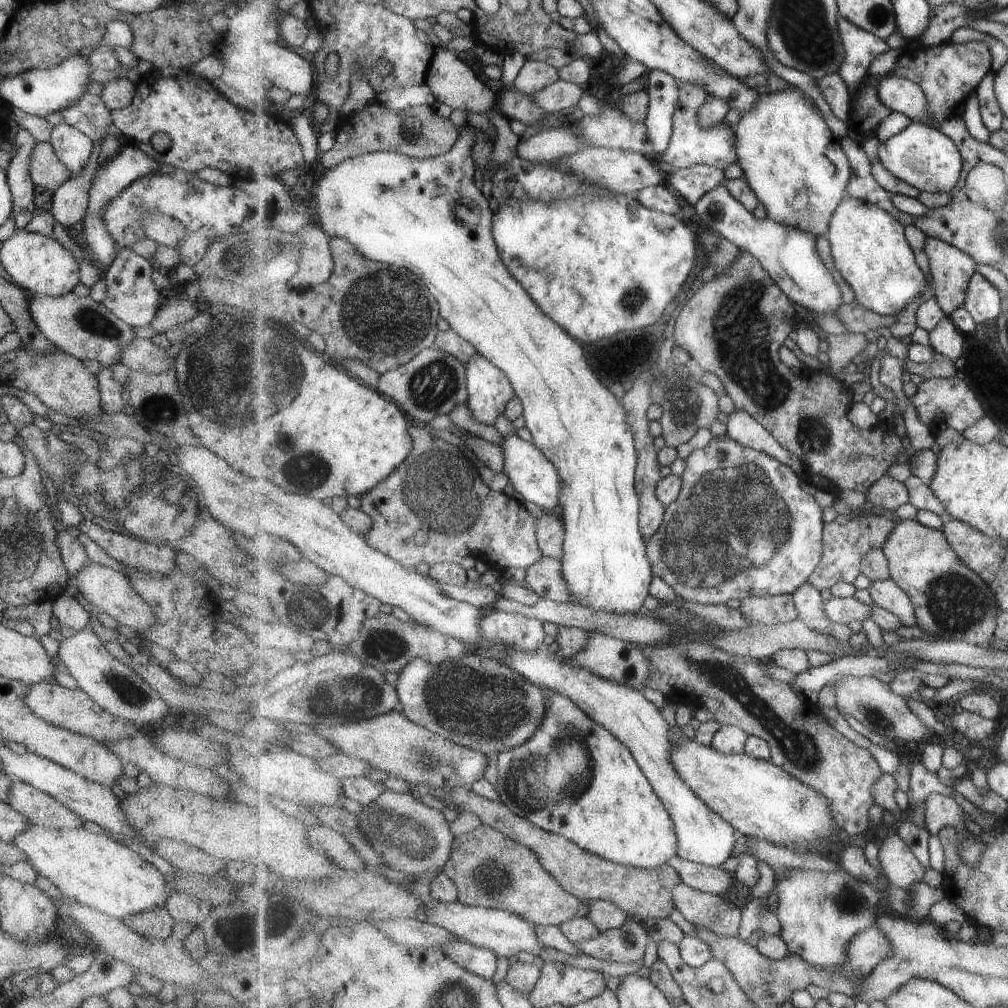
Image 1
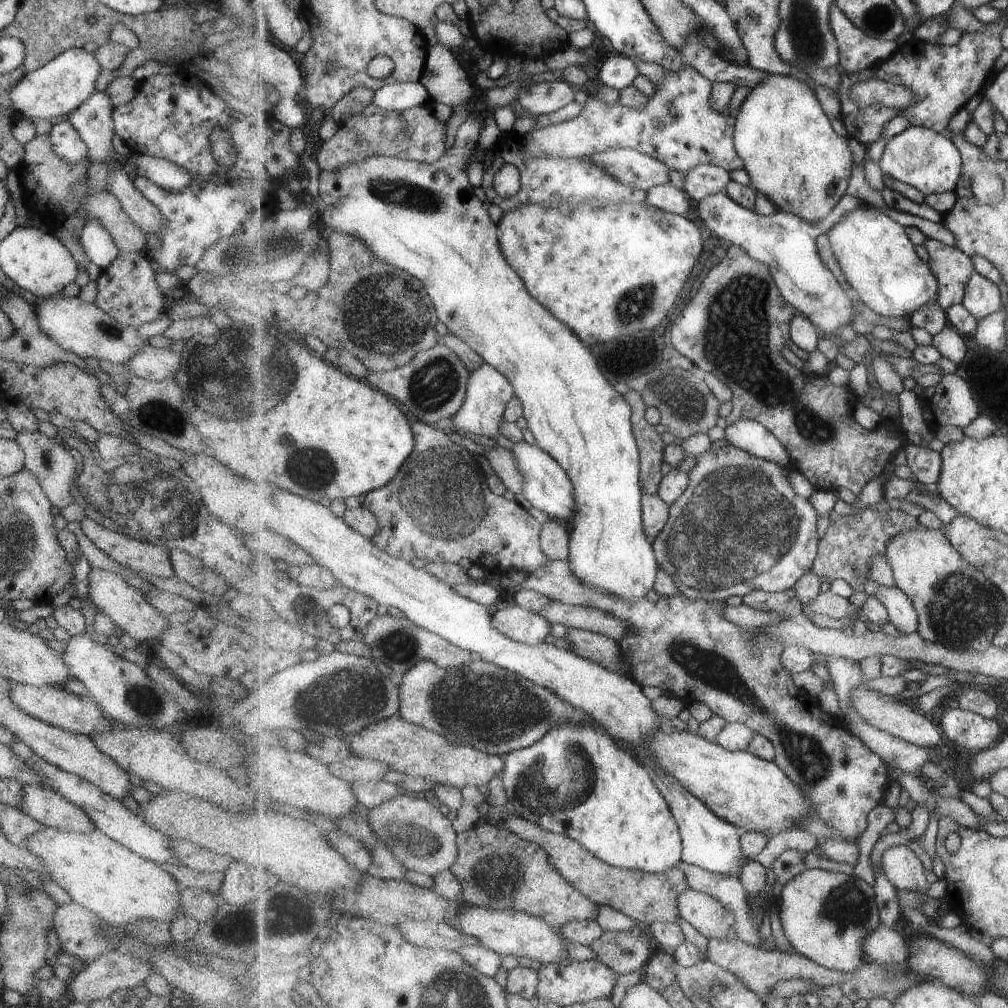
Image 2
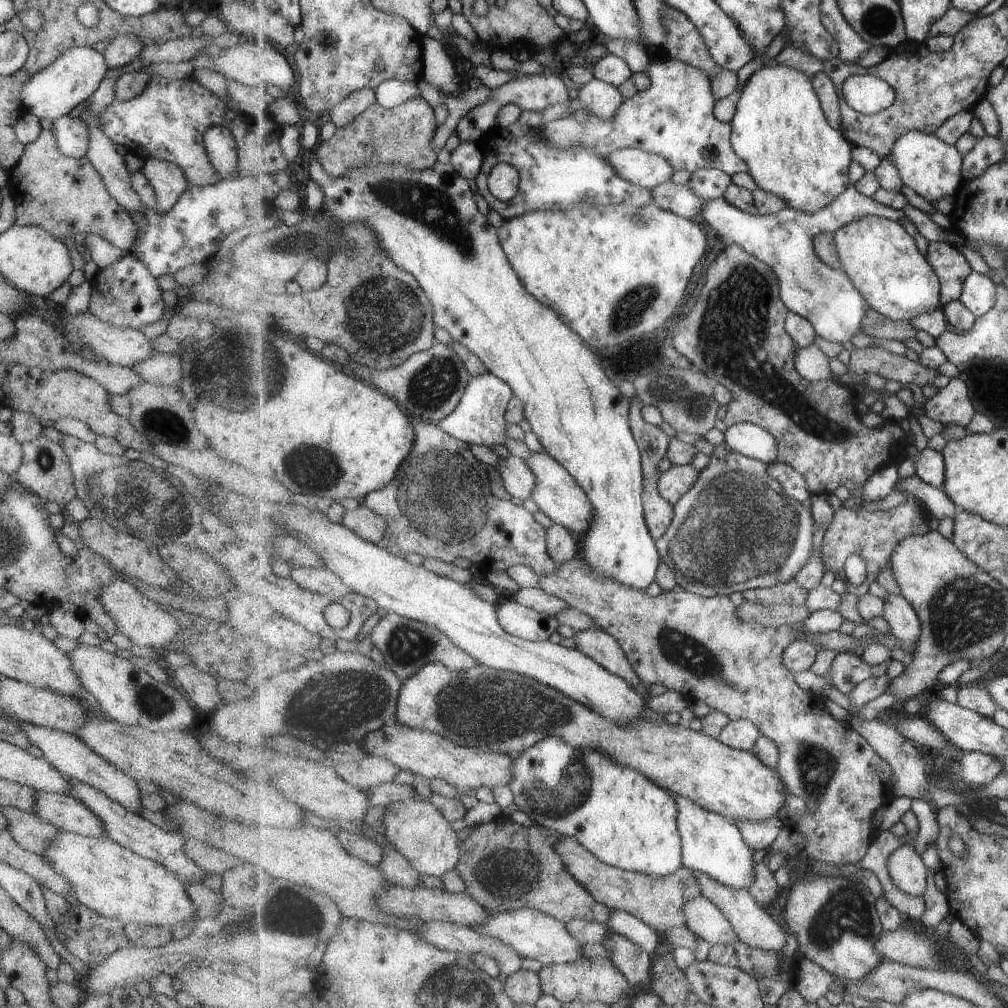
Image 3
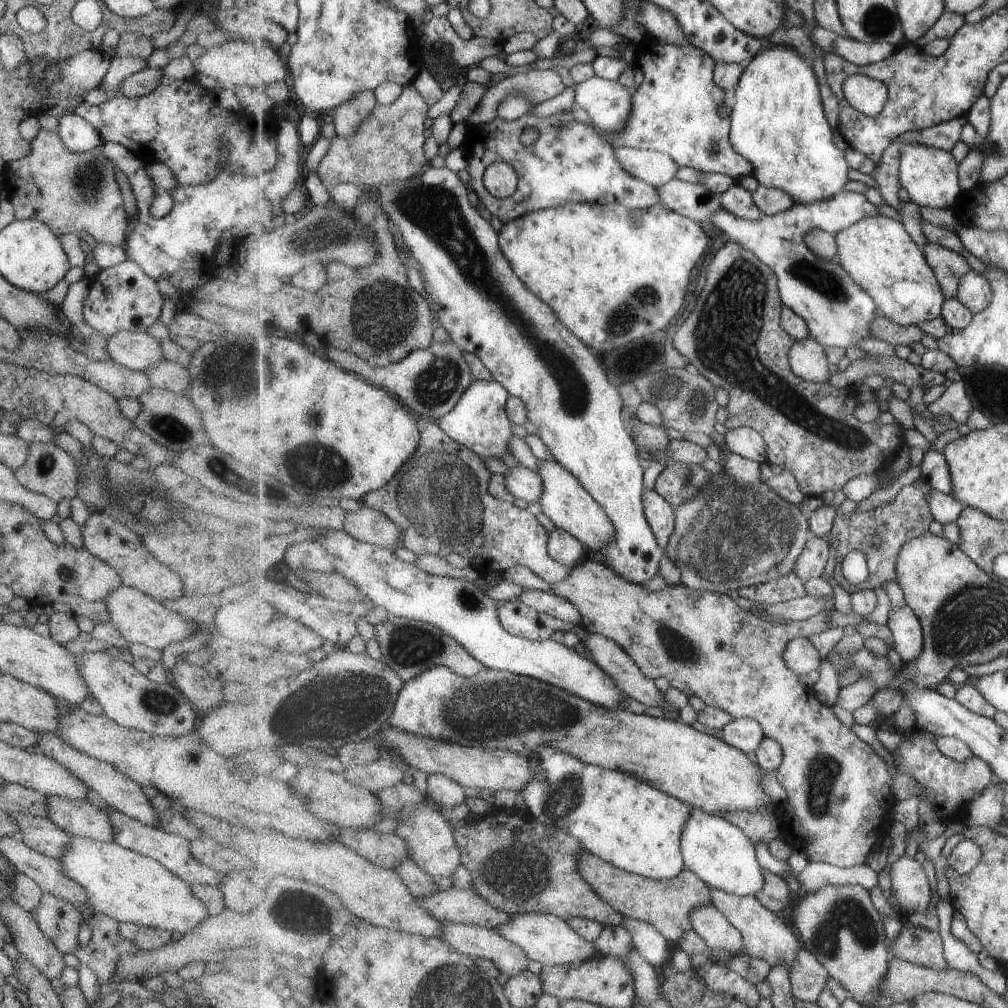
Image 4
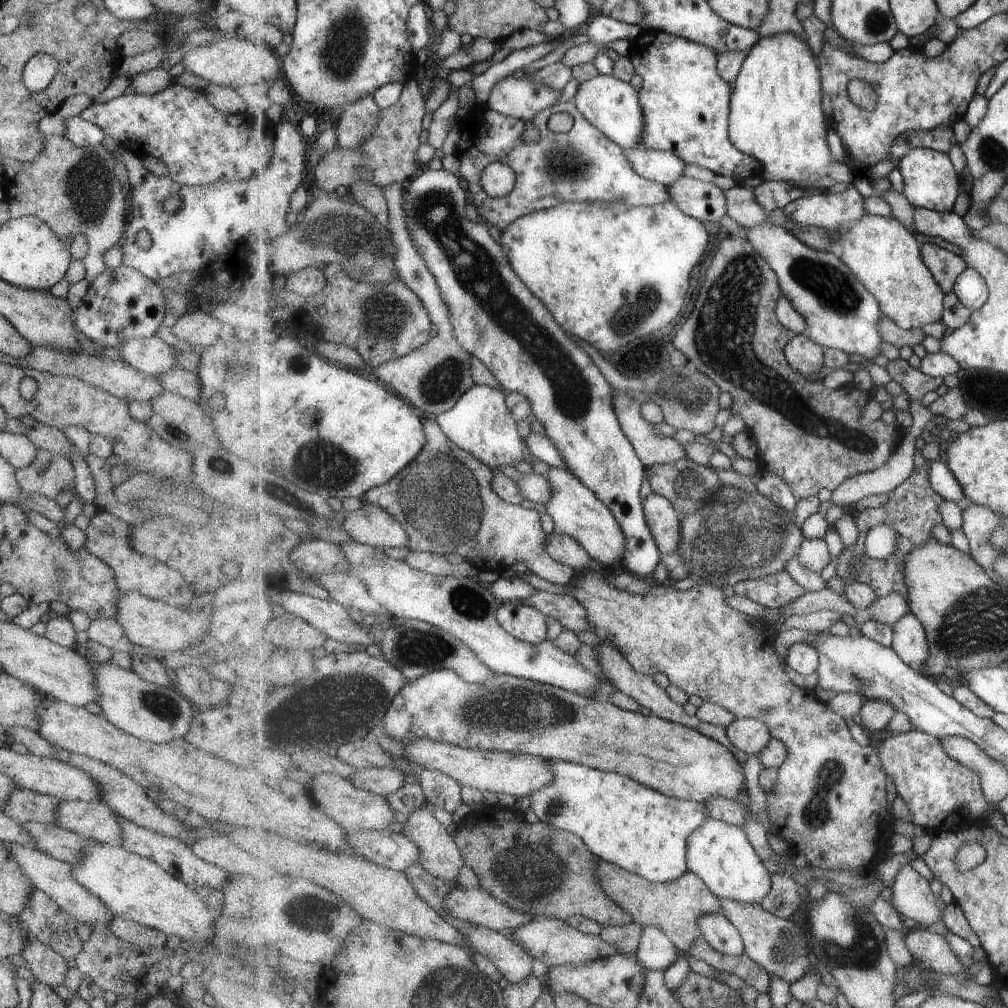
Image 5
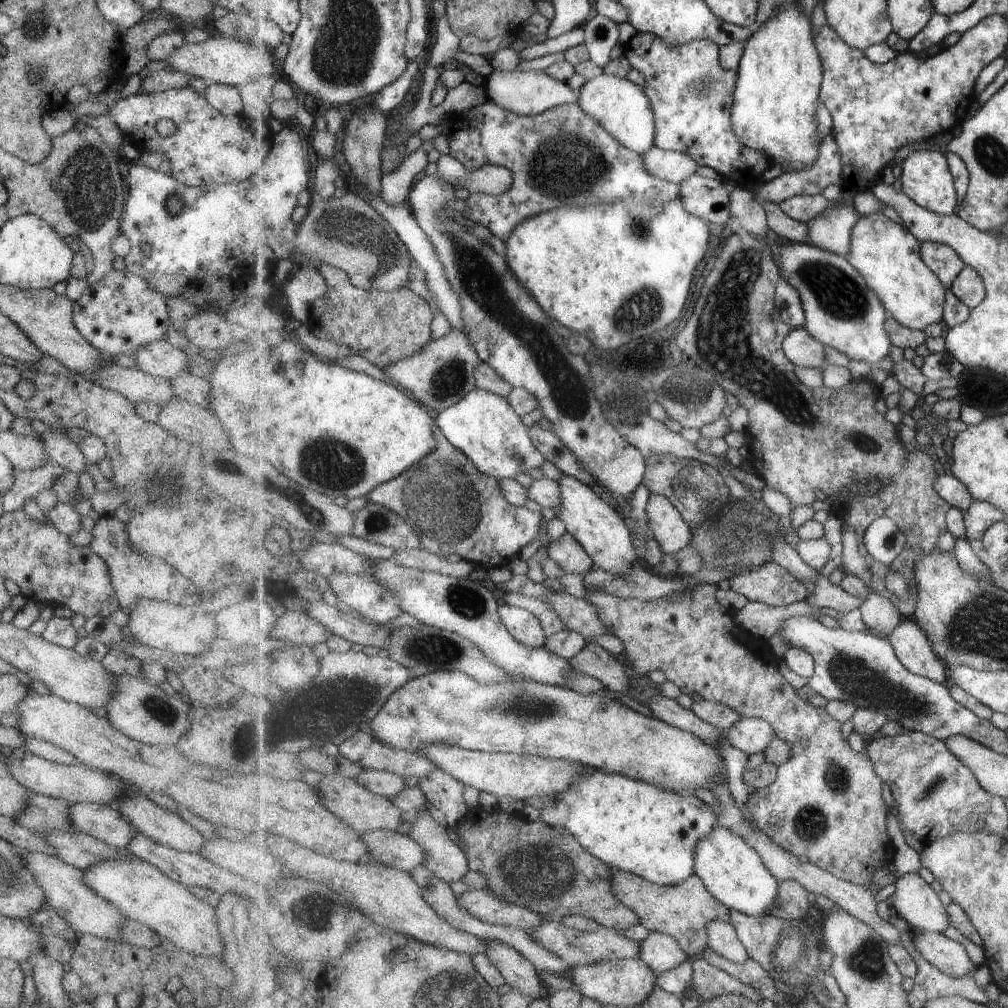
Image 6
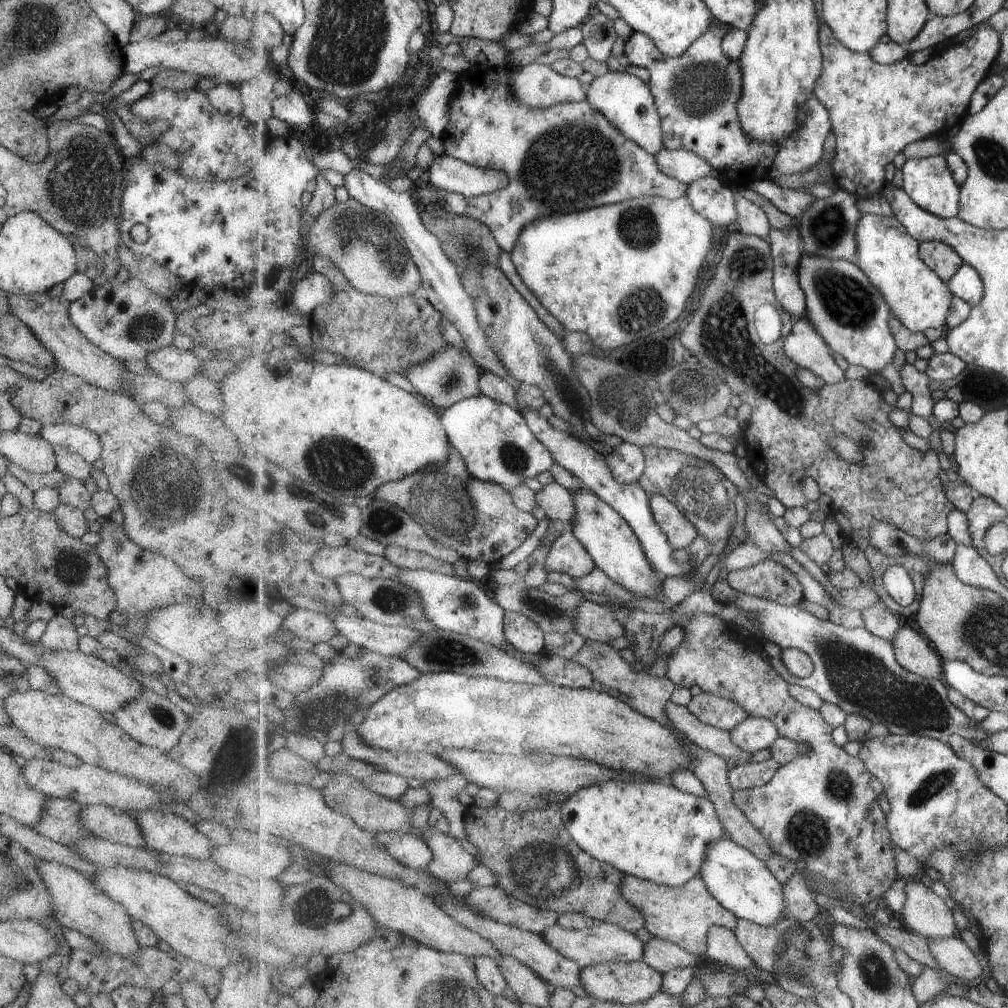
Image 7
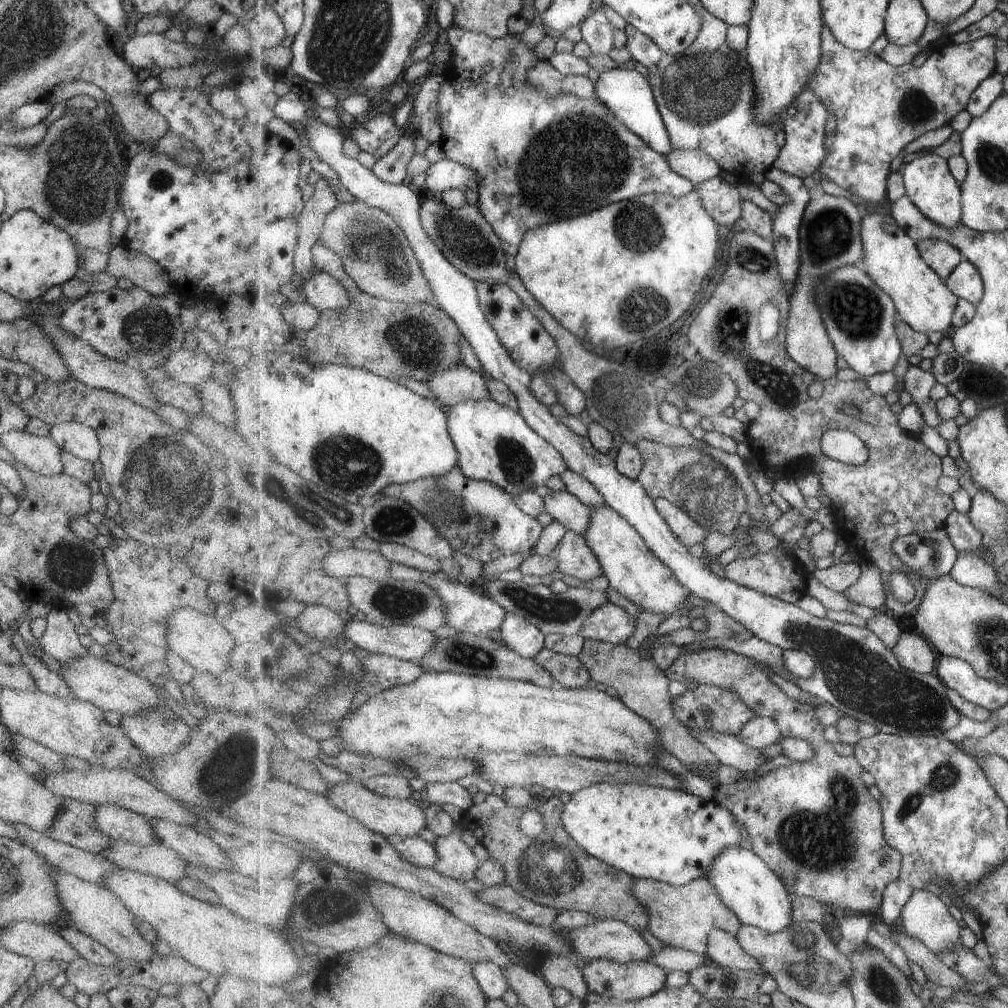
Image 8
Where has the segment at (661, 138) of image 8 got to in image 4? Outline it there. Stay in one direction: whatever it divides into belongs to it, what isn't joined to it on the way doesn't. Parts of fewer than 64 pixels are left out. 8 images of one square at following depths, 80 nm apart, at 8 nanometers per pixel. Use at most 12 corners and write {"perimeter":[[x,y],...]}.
{"perimeter":[[598,75],[574,85],[596,129],[625,130],[631,89]]}

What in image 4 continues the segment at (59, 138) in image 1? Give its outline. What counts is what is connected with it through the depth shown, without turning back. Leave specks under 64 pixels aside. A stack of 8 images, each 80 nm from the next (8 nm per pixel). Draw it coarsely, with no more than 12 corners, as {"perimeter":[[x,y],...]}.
{"perimeter":[[74,113],[62,115],[56,134],[69,152],[104,145],[97,130]]}

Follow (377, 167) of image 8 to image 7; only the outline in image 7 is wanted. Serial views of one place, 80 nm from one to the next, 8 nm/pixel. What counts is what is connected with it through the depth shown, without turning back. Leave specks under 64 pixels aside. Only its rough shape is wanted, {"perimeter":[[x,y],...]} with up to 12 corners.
{"perimeter":[[427,126],[417,127],[385,164],[381,179],[401,178],[416,167]]}

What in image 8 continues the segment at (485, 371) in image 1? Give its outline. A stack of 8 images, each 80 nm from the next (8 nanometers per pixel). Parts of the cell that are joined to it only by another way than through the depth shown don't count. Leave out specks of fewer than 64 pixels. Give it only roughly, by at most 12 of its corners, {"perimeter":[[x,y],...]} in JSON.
{"perimeter":[[495,400],[449,409],[459,466],[515,498],[569,470]]}

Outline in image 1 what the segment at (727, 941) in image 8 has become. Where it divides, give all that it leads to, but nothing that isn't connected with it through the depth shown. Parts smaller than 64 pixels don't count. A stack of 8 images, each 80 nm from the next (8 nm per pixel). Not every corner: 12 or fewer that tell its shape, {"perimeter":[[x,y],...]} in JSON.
{"perimeter":[[681,883],[674,904],[695,927],[738,938],[742,910]]}

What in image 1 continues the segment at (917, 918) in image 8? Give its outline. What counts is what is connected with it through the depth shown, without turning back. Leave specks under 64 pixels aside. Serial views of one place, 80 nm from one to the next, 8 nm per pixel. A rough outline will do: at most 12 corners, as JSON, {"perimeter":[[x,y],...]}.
{"perimeter":[[894,831],[879,860],[893,888],[923,882],[925,868]]}

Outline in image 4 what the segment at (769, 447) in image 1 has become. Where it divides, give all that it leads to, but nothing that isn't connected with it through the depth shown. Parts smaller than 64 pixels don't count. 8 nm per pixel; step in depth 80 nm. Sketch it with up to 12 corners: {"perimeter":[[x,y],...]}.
{"perimeter":[[751,427],[729,429],[725,444],[747,459],[767,463],[767,442]]}

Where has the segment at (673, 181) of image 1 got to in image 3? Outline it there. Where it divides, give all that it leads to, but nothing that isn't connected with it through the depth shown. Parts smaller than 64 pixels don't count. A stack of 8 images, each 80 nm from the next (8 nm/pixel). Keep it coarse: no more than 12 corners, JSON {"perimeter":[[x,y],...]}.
{"perimeter":[[699,169],[687,186],[704,201],[723,197],[731,176]]}

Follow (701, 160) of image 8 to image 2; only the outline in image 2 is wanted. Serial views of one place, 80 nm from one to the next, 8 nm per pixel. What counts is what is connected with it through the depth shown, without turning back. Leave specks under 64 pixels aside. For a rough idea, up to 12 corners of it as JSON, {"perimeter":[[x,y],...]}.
{"perimeter":[[633,148],[591,160],[631,188],[670,182],[671,168]]}

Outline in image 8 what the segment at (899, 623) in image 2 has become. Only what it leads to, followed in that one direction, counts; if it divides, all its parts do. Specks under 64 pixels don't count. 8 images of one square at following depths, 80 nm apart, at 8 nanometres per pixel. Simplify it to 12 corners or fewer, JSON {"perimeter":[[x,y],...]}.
{"perimeter":[[903,632],[894,648],[899,663],[934,674],[937,658],[928,640]]}

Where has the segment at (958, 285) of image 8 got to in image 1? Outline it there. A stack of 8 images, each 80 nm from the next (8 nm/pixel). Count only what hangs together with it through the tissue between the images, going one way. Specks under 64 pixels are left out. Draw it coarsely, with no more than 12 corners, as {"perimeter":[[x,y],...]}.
{"perimeter":[[983,274],[970,281],[964,308],[977,324],[1001,314],[1003,296]]}

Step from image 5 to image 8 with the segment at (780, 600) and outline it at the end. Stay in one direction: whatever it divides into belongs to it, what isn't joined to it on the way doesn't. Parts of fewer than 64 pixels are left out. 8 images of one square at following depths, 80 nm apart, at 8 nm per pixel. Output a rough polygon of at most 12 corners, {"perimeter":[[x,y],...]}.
{"perimeter":[[782,545],[724,569],[728,580],[793,605],[811,575]]}

